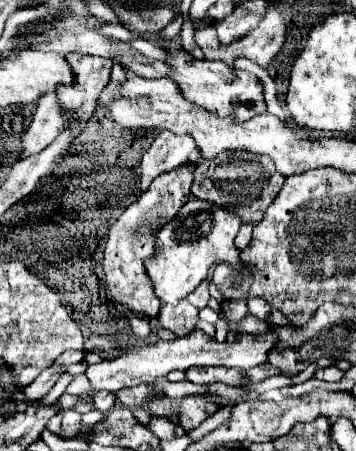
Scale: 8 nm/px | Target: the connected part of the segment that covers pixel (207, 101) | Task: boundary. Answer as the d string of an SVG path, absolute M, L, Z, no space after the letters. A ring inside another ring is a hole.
M165 40L163 50L167 52L165 62L173 70L173 82L181 88L183 96L189 102L195 102L195 104L207 108L209 112L217 112L219 116L233 114L237 118L237 122L249 120L249 118L265 112L263 84L255 76L249 76L247 72L241 72L241 70L233 72L225 62L193 60L191 54L185 52L177 40ZM231 74L235 78L231 78Z

